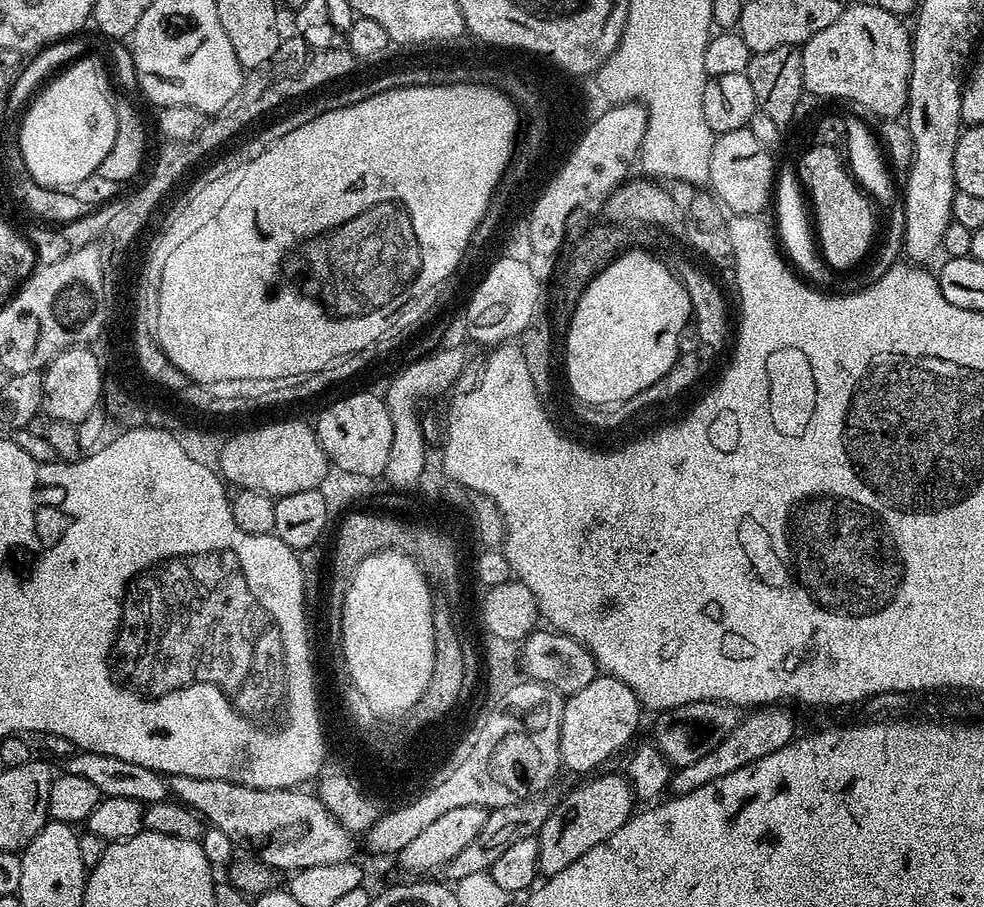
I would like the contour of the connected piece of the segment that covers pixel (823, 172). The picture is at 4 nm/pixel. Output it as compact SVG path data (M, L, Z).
M813 143L811 147L800 156L798 175L814 217L814 235L819 250L831 269L852 268L867 254L872 235L876 232L873 201L856 183L841 152L818 143Z

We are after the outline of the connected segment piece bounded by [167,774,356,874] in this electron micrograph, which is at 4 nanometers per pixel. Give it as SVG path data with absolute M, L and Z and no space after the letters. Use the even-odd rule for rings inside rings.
M190 774L167 777L169 793L197 812L211 827L222 830L235 845L253 848L261 864L291 874L306 866L330 866L355 857L353 833L334 818L319 795L300 788L262 790L226 782L222 778L192 778Z

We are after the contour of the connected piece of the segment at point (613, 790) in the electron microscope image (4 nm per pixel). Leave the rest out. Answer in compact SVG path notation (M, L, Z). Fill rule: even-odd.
M623 775L595 776L588 778L593 778L593 780L588 780L585 784L570 789L560 801L557 799L552 805L552 813L546 818L544 825L540 827L538 862L540 863L540 871L545 877L566 870L566 866L570 866L570 862L578 862L578 858L582 858L582 854L586 854L586 850L594 850L594 846L606 842L606 838L610 838L610 834L614 834L614 830L621 828L634 814L632 786Z

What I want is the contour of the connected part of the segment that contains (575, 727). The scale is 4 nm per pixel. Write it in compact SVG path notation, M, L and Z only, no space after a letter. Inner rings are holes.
M598 674L590 686L567 697L562 710L560 731L560 759L563 767L572 772L588 772L604 764L615 752L627 749L633 743L632 735L640 724L642 705L640 699L622 682L613 676Z

